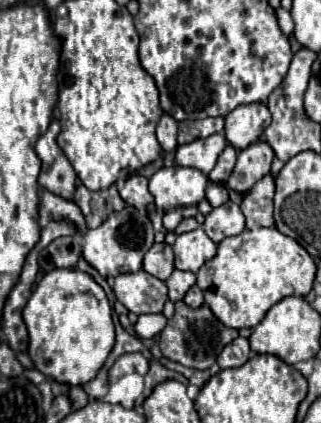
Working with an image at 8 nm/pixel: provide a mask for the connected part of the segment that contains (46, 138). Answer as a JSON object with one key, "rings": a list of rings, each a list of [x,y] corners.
{"rings":[[[54,114],[54,120],[46,134],[36,142],[36,154],[42,160],[42,170],[38,176],[38,184],[52,194],[58,194],[66,200],[74,198],[76,192],[76,172],[60,146],[56,144],[56,136],[60,134],[60,122],[58,114]]]}

